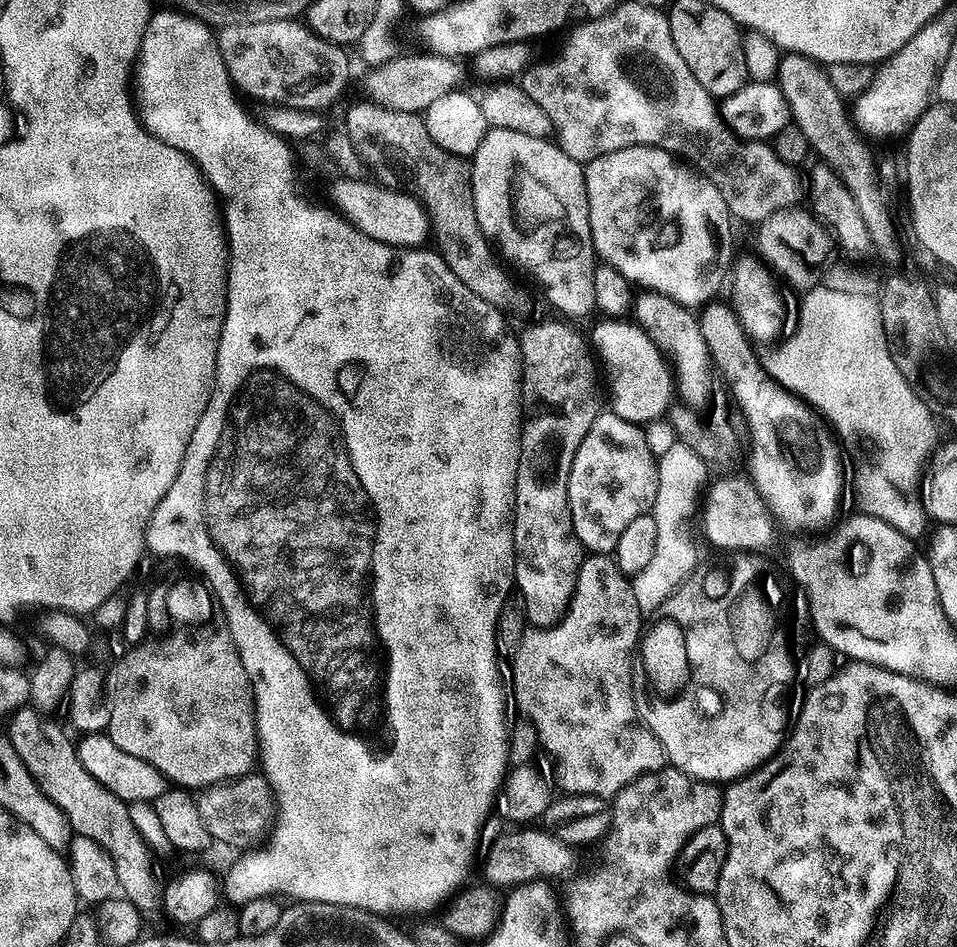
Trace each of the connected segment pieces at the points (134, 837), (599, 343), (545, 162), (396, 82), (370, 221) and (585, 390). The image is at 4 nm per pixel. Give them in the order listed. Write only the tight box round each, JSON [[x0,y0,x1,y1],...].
[[6,706,162,918],[590,318,674,426],[470,127,598,317],[368,50,460,114],[330,179,430,248],[512,320,602,628]]

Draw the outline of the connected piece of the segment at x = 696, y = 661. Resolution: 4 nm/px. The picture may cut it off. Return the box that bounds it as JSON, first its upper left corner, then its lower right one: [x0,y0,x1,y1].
[646,574,798,782]

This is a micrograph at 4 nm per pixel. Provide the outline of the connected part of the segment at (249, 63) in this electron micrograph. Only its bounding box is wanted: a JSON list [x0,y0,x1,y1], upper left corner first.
[216,18,348,110]

